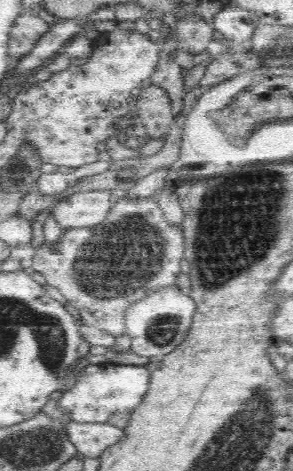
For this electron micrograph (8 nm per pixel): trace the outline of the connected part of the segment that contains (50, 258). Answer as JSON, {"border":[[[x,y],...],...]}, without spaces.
{"border":[[[157,194],[133,199],[119,198],[107,213],[105,220],[85,228],[66,229],[55,250],[44,244],[36,251],[32,267],[45,277],[46,284],[57,288],[68,304],[79,311],[79,322],[99,328],[114,337],[124,334],[125,311],[155,288],[177,284],[181,257],[184,254],[184,231],[179,225],[171,225],[160,209]]]}

